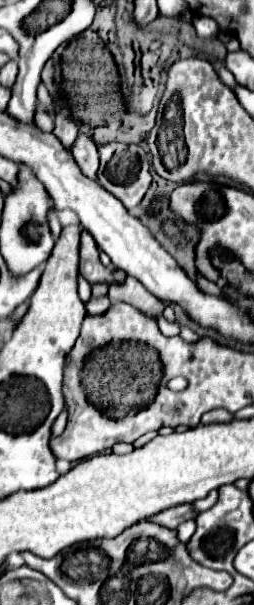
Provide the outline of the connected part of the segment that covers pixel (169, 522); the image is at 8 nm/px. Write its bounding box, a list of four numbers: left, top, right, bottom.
[149,504,197,530]

